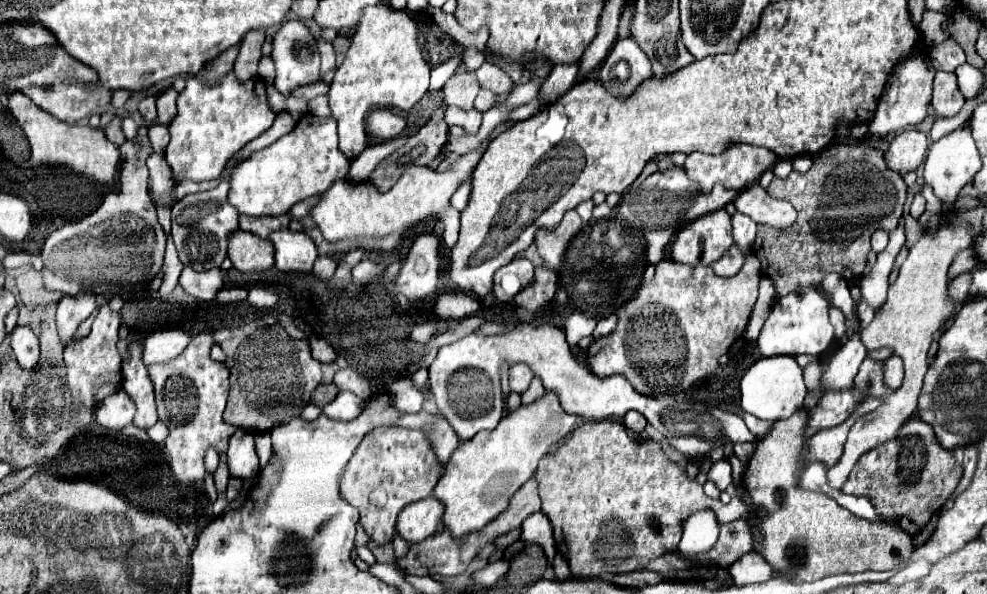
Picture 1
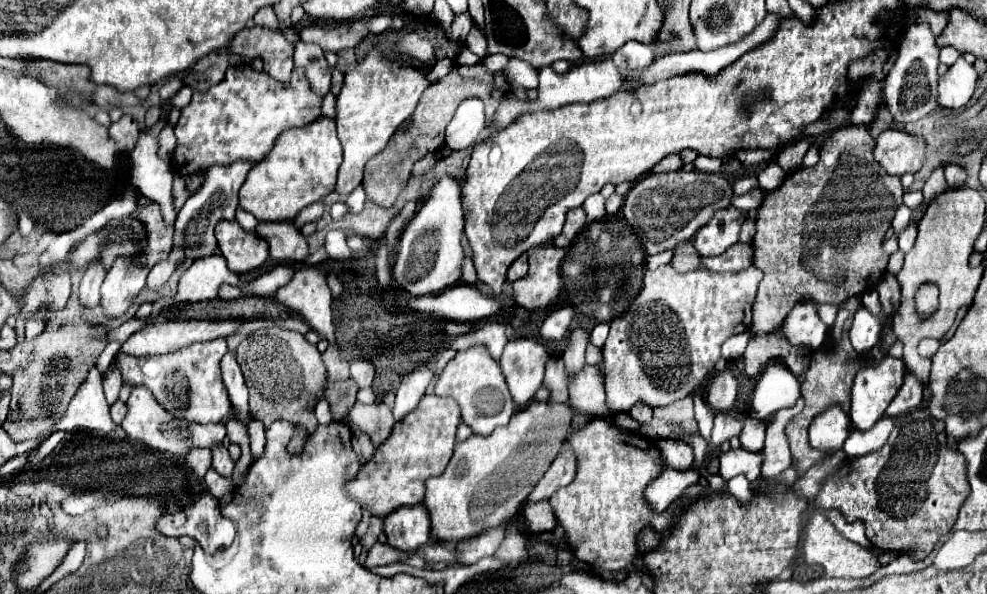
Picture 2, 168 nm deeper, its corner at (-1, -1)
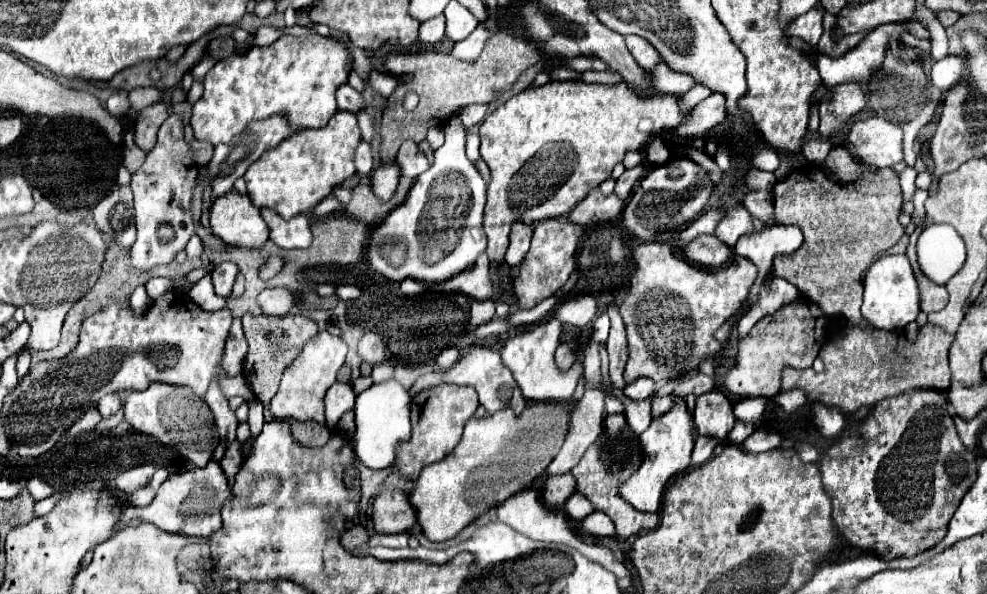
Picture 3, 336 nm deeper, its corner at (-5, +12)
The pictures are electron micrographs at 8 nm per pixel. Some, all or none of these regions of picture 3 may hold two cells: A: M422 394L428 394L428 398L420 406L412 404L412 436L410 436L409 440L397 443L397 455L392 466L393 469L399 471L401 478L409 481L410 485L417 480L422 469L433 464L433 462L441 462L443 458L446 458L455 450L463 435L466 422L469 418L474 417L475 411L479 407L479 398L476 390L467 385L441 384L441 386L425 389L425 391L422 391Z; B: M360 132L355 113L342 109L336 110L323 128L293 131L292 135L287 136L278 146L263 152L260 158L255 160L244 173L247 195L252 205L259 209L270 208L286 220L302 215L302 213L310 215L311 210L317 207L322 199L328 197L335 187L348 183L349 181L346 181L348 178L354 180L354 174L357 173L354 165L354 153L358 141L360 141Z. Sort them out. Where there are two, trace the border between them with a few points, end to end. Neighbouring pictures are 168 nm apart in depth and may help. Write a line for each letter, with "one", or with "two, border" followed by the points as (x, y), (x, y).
A: one
B: one

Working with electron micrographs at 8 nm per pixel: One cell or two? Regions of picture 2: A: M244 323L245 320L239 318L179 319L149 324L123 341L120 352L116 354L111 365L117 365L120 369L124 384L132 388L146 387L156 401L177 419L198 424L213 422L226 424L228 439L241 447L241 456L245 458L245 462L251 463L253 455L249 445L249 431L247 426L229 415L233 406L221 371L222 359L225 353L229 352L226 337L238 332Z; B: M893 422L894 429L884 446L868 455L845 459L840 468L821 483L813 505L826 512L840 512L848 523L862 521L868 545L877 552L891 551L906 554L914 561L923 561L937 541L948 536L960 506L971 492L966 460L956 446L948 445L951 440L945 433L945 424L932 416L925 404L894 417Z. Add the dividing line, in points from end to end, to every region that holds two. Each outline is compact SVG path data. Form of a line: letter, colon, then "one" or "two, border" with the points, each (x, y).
A: two, border (225, 338), (218, 336), (195, 341), (170, 352), (155, 355), (120, 352)
B: one

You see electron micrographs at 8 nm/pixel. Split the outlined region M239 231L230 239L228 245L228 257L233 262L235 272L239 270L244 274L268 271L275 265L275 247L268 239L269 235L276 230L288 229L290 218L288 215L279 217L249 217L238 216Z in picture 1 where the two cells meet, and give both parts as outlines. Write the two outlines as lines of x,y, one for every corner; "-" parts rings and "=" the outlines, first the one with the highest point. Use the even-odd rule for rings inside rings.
288,215
279,217
249,217
238,216
238,224
240,230
251,232
263,239
268,239
269,235
276,230
288,229
290,218
=
239,229
230,239
228,257
241,275
264,272
274,268
275,247
271,240

